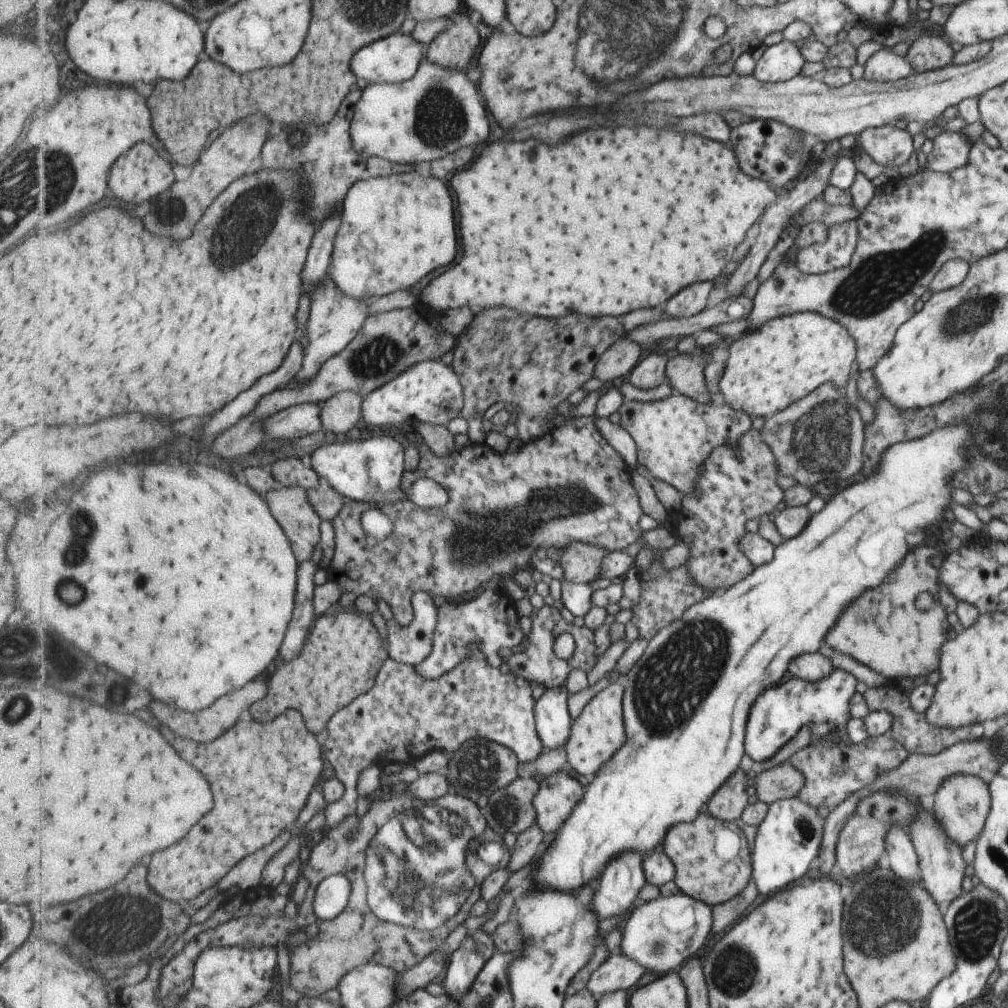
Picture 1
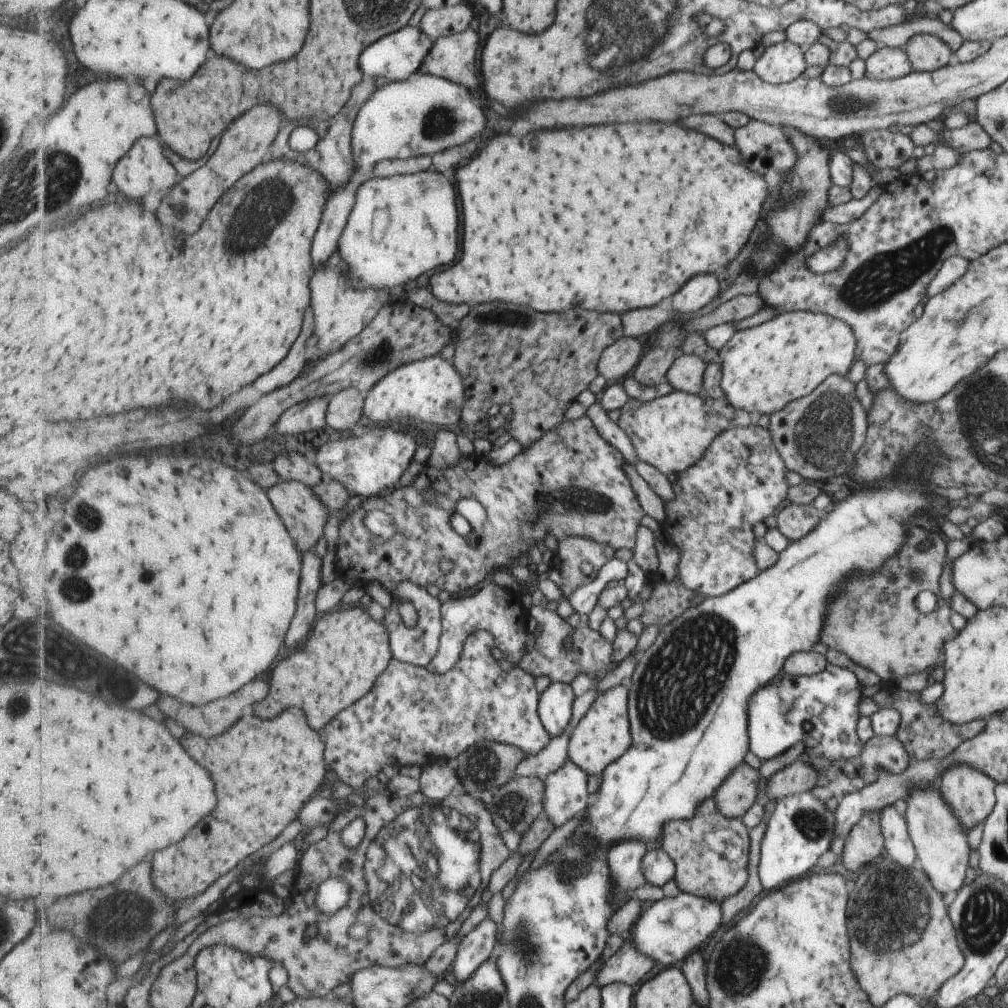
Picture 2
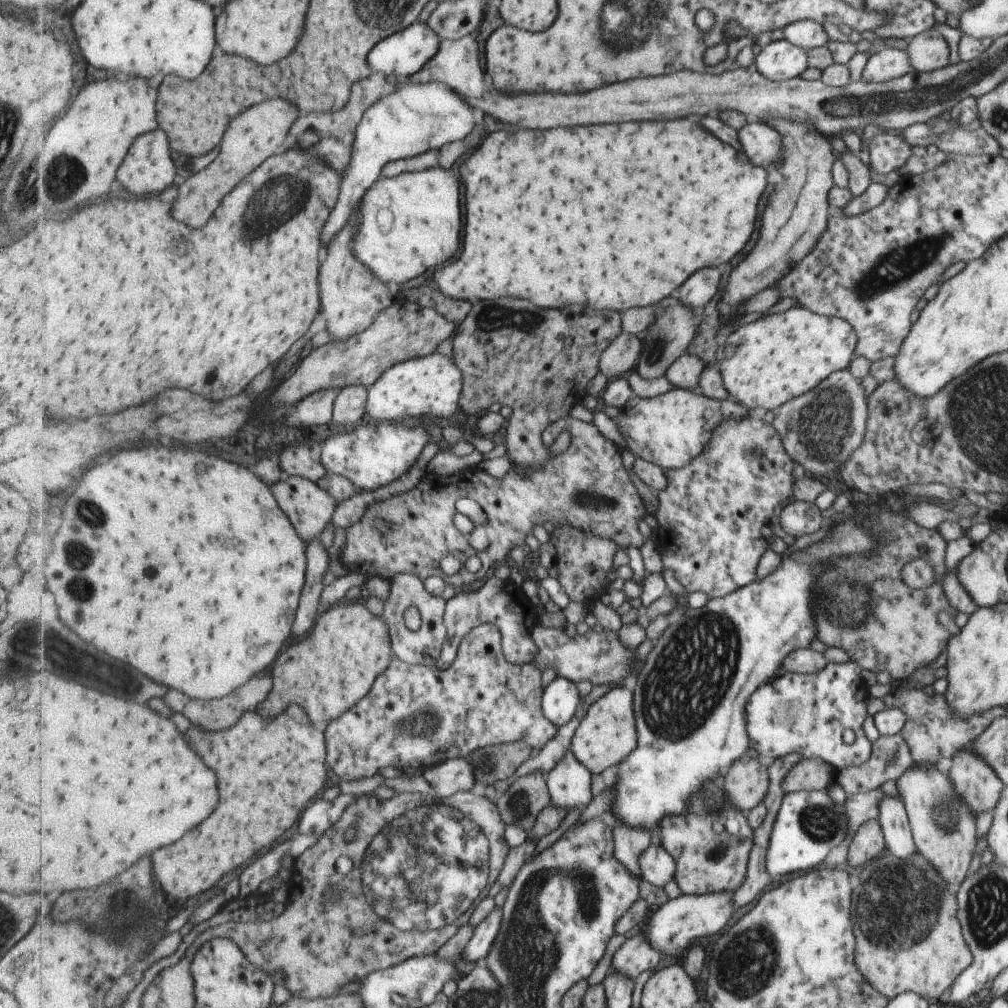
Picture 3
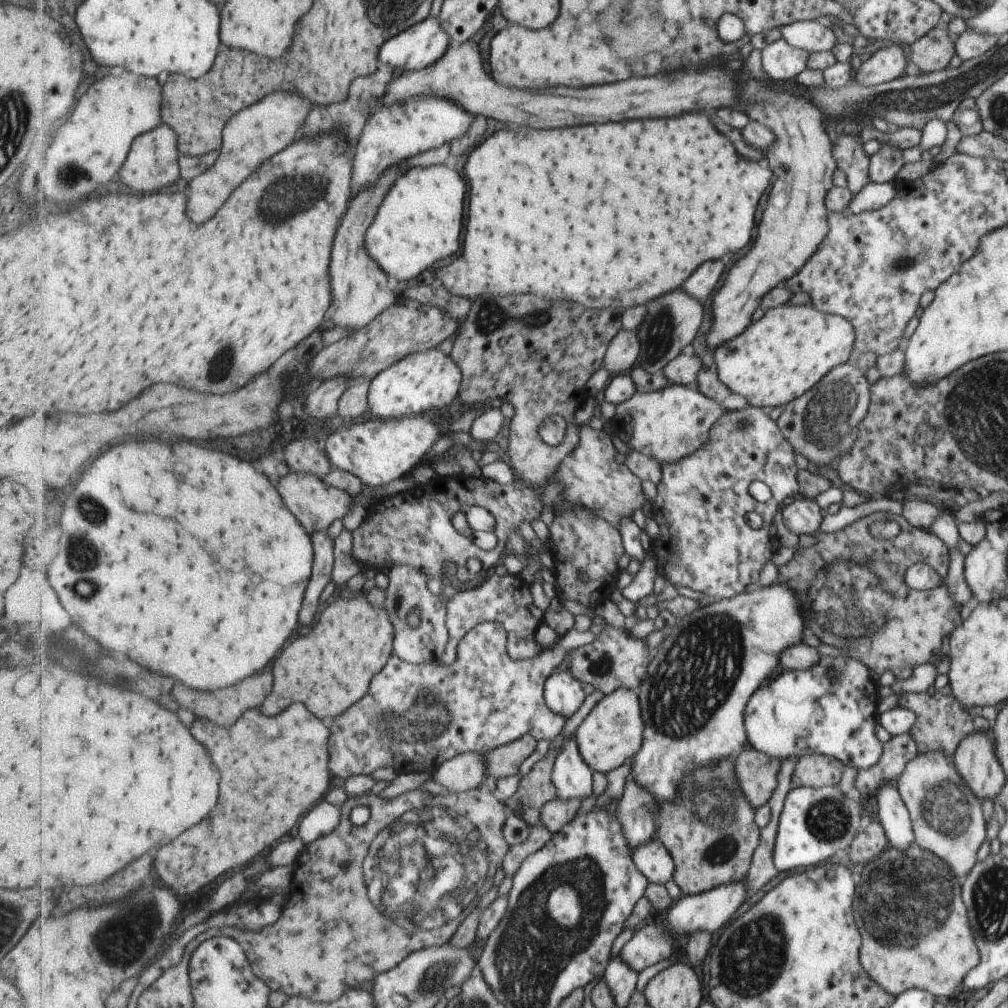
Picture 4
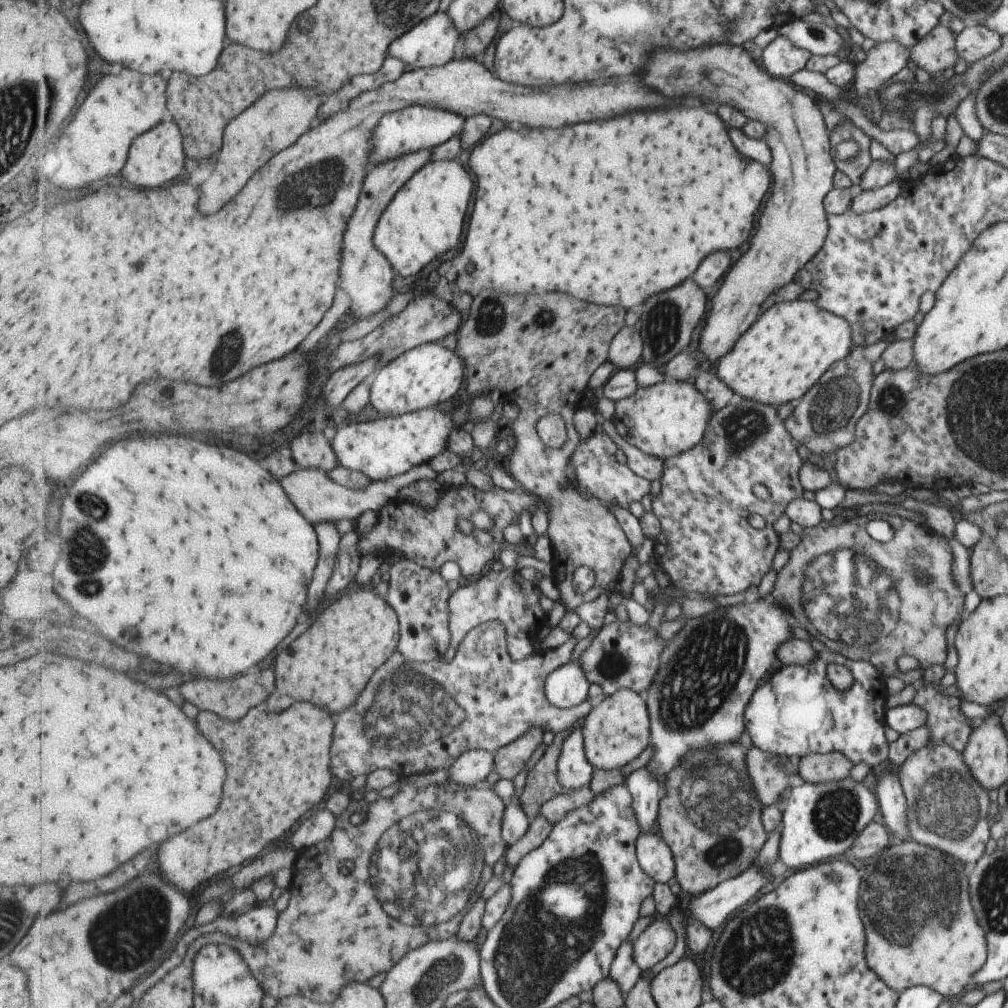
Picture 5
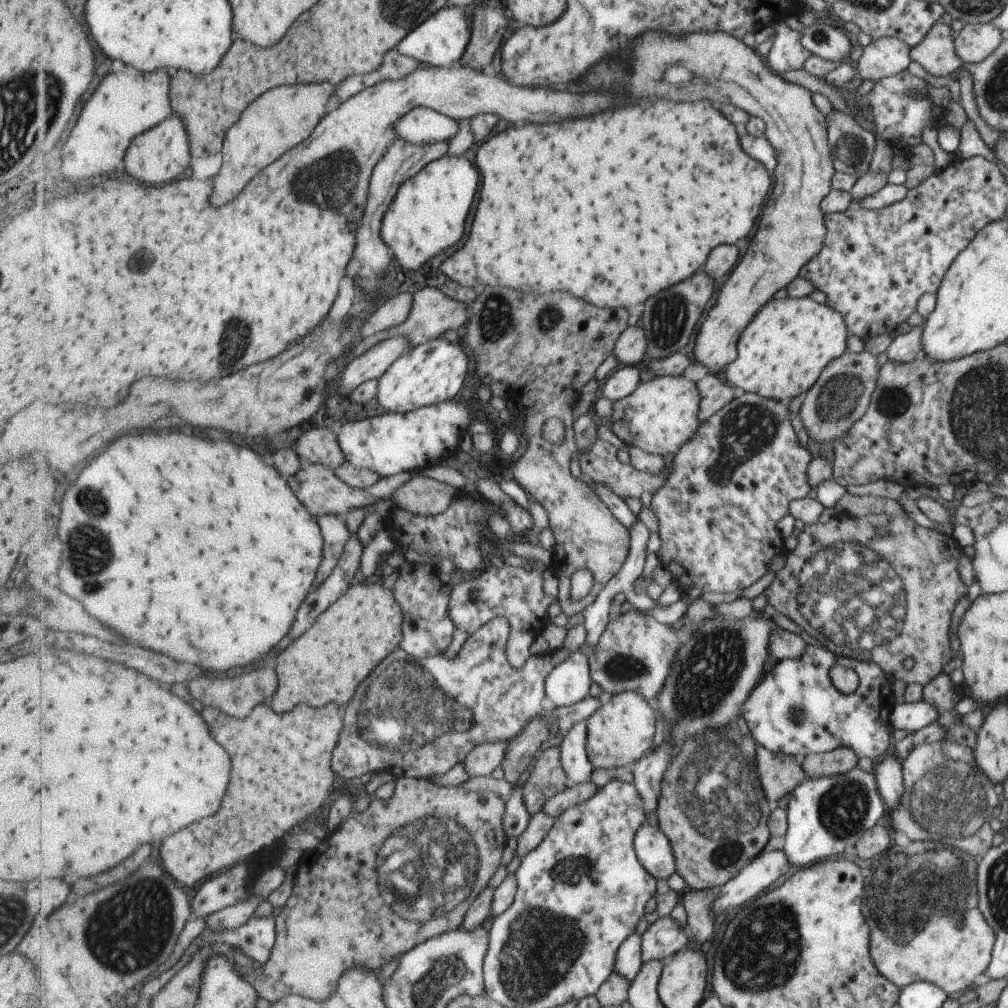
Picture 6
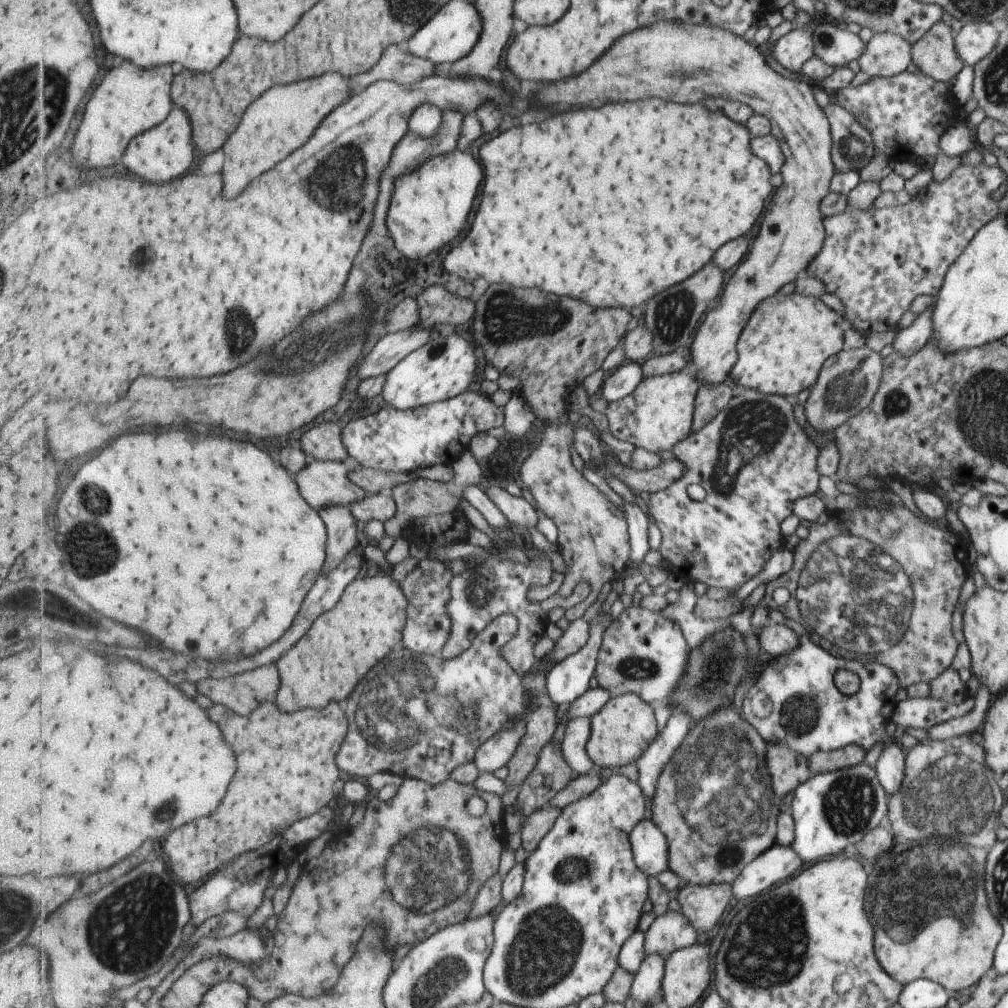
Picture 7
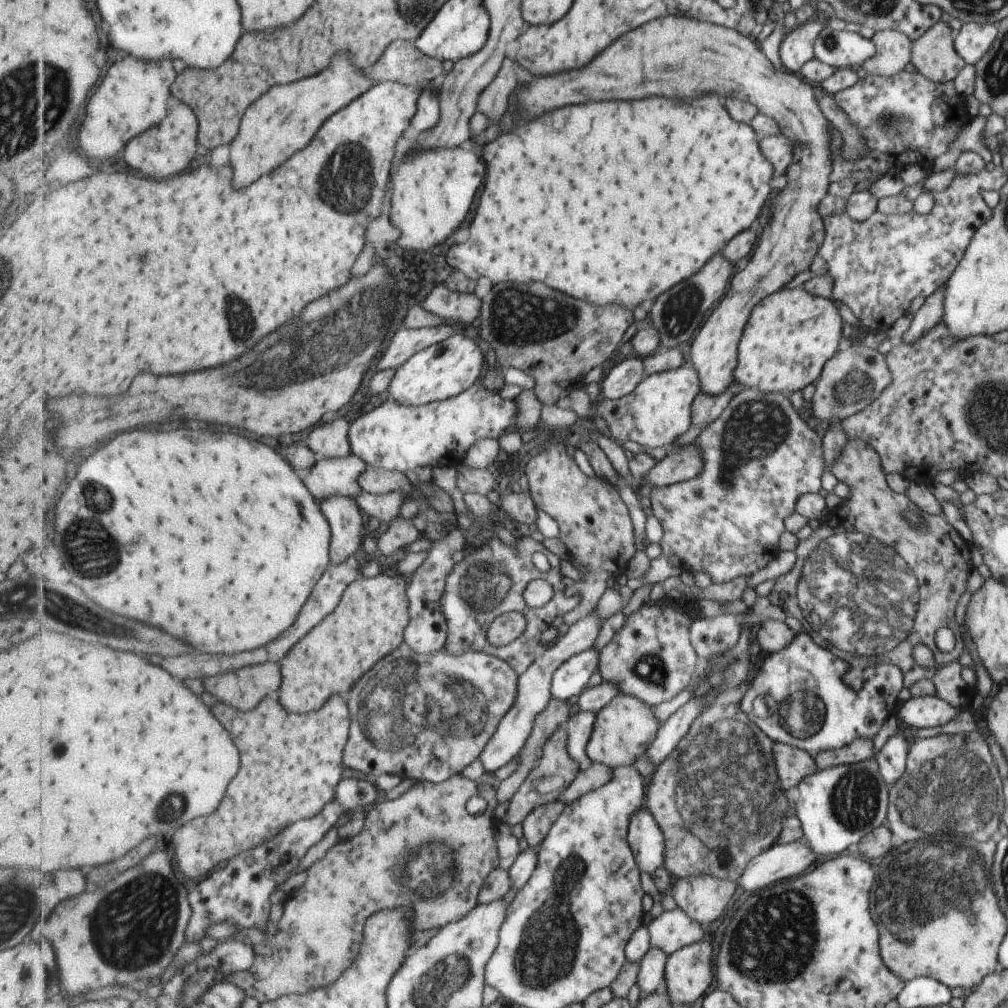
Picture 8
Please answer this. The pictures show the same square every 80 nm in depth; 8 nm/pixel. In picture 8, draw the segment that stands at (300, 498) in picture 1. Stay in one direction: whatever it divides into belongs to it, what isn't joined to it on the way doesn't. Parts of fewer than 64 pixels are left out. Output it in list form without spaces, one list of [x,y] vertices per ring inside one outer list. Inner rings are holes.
[[[352,452],[346,457],[319,459],[303,480],[319,502],[333,495],[357,498],[363,491],[359,478],[369,467]]]

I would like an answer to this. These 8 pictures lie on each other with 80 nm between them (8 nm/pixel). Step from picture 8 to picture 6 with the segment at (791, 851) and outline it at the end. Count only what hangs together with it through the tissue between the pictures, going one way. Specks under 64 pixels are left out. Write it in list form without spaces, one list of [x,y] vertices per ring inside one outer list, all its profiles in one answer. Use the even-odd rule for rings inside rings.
[[[780,847],[771,848],[770,851],[750,861],[736,877],[715,888],[717,898],[711,906],[713,914],[723,914],[727,912],[727,908],[739,906],[761,894],[765,888],[769,888],[769,884],[773,884],[781,876],[787,864],[789,862]]]

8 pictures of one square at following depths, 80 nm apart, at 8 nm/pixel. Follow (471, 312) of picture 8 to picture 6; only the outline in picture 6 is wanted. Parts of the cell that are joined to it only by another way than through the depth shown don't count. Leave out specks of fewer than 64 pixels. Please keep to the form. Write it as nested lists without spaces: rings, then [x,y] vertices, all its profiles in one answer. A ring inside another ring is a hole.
[[[431,287],[420,290],[414,294],[413,308],[407,322],[404,322],[401,326],[390,328],[377,334],[371,334],[361,339],[358,342],[358,346],[354,347],[353,356],[359,357],[369,349],[372,349],[372,346],[375,346],[377,343],[393,337],[407,337],[412,346],[416,347],[428,340],[441,336],[441,334],[447,332],[447,330],[457,332],[457,328],[461,328],[461,326],[469,320],[467,306],[468,304],[463,304],[463,302],[449,298],[449,296],[443,292],[442,287]]]

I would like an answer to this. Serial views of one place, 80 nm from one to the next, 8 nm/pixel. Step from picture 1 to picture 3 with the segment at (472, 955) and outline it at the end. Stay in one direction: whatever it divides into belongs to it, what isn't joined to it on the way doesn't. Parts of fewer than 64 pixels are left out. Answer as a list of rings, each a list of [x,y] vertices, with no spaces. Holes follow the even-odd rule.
[[[495,907],[481,924],[476,926],[473,938],[469,941],[468,947],[463,954],[463,960],[482,964],[489,954],[503,922],[504,910]]]

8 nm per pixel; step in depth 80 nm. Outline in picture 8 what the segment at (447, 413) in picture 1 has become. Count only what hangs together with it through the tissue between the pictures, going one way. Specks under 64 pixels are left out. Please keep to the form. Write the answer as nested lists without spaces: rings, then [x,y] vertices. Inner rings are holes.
[[[455,334],[418,352],[400,366],[391,383],[389,398],[413,406],[448,400],[453,396],[459,396],[461,392],[465,393],[467,388],[471,388],[479,380],[479,376],[483,374],[483,364],[485,354],[481,346],[465,334]]]

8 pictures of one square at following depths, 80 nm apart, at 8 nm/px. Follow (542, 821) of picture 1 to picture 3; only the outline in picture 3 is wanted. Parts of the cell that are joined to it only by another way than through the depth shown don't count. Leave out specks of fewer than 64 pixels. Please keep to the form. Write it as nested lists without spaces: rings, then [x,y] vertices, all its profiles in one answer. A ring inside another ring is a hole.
[[[569,749],[547,775],[552,804],[567,809],[586,807],[593,800],[592,772]]]

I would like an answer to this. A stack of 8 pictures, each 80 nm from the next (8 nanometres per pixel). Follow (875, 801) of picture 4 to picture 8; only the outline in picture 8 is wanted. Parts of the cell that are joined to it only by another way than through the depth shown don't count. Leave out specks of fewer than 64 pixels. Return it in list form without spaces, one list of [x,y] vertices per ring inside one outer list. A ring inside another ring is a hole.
[[[901,731],[887,738],[881,750],[873,757],[877,762],[883,782],[890,786],[903,775],[906,755],[910,747],[910,743],[903,738]]]

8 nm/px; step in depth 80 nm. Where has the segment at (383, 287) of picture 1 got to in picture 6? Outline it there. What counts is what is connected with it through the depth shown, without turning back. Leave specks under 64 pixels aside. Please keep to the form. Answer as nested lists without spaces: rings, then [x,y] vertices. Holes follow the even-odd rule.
[[[447,156],[430,162],[417,176],[405,181],[389,207],[382,237],[402,268],[421,268],[443,250],[453,248],[467,230],[467,218],[481,182],[481,174],[466,156]]]

